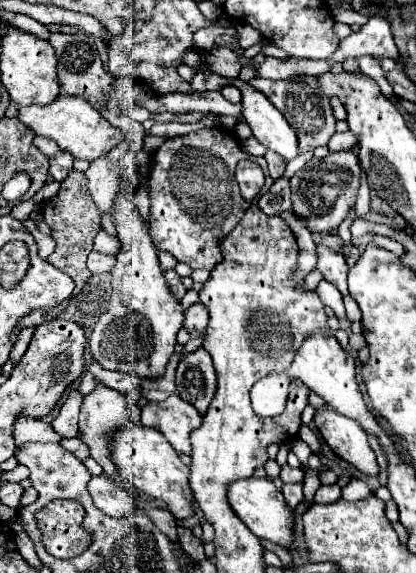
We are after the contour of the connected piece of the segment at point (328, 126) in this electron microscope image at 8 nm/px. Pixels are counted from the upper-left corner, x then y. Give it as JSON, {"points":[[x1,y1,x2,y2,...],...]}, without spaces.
{"points":[[298,76,298,78,290,78,290,80,278,80,278,82,254,78,254,80,250,80,250,86,260,90,282,112,282,116,288,120,288,124,294,128,294,132,298,136,300,152,308,152,308,150,314,150,316,146,328,144,330,136,336,132,334,130,336,118,332,116,330,100,318,90,314,78]]}

